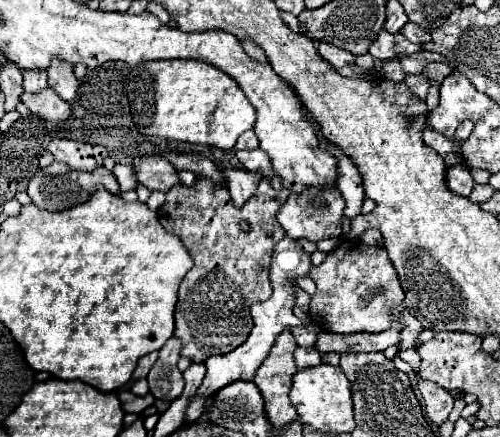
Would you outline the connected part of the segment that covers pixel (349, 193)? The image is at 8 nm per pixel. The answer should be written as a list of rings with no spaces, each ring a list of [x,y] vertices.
[[[303,107],[303,113],[307,115],[307,119],[313,123],[313,127],[317,129],[317,137],[319,137],[319,147],[327,153],[331,153],[337,163],[339,163],[339,173],[337,173],[337,187],[345,199],[345,217],[347,219],[353,219],[361,213],[361,205],[363,205],[363,199],[365,199],[365,191],[363,191],[363,179],[361,179],[361,173],[359,173],[359,167],[355,165],[355,161],[351,157],[347,157],[343,153],[341,147],[329,143],[319,131],[319,123],[315,121],[315,117]]]

